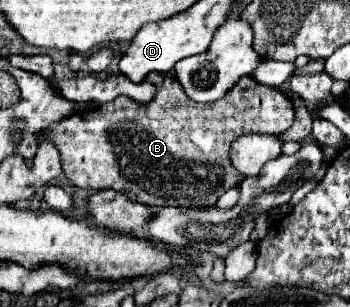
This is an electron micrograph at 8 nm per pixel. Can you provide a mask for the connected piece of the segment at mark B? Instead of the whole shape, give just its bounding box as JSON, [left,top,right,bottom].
[38,74,294,208]

